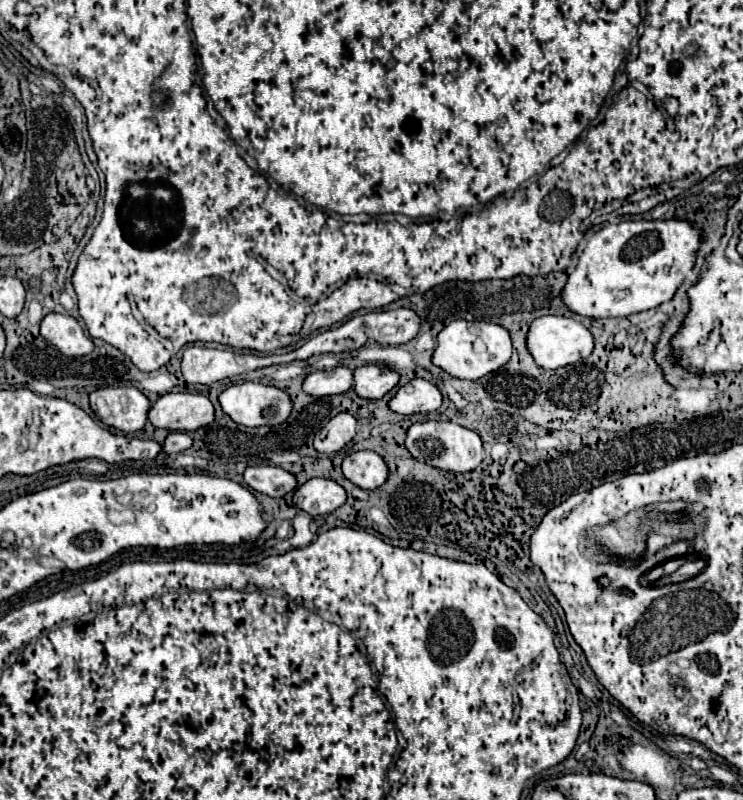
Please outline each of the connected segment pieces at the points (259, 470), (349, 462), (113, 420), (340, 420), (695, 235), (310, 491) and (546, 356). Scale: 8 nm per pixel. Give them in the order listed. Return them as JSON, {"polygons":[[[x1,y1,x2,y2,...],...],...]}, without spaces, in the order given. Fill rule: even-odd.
{"polygons":[[[252,466,252,468,246,468,244,482,252,490,274,496,274,498,282,498,288,492,294,492,296,486,298,486,296,476,286,472,284,468,278,468,278,466]],[[360,450,344,458,342,462,344,476,364,490,376,490,388,480,388,464,374,450]],[[134,386,96,390,90,394,94,414,120,432,138,432,148,422,152,402]],[[342,412,334,416,322,430,316,432,314,436,314,448,322,454,334,454,340,452,352,438,356,436,358,422,352,414]],[[626,220,608,224,586,244,564,288,564,304,568,310,590,318,630,316,656,308,672,300,684,284,696,264,696,252,702,242,702,228,688,220]],[[312,478,294,492,294,502,300,510,322,516,346,504,346,490,334,480]],[[542,316,542,318,536,318,528,330,528,350,532,352,538,366,542,366,544,370,546,368,556,370,588,358,594,350,594,336,582,322,574,318]]]}

